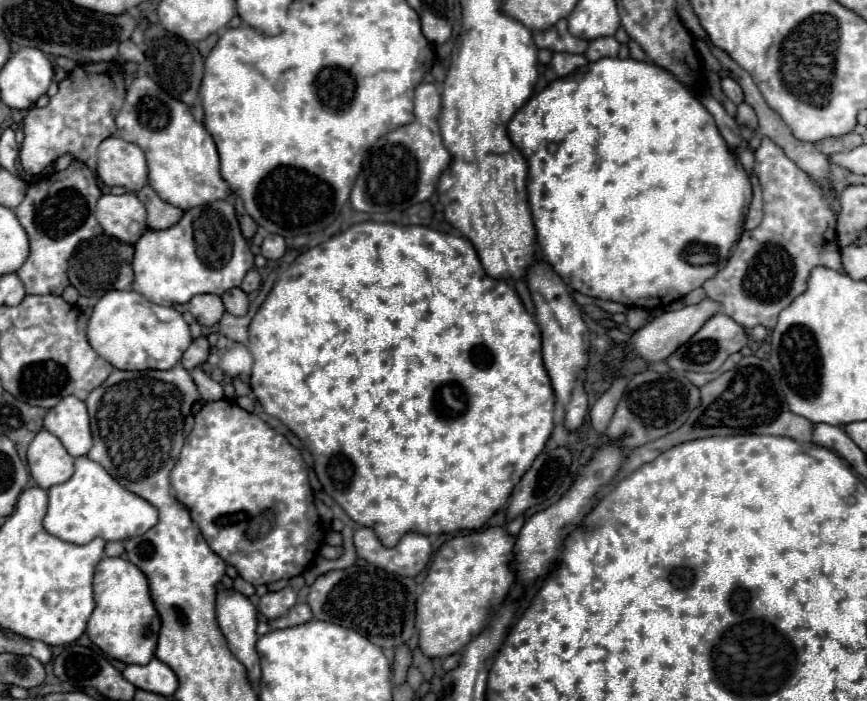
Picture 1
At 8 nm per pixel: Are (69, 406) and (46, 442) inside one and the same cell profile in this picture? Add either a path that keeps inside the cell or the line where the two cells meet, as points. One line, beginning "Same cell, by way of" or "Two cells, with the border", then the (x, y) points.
Two cells, with the border (43, 428), (50, 431), (52, 435), (56, 435), (66, 448), (66, 451), (75, 458)

